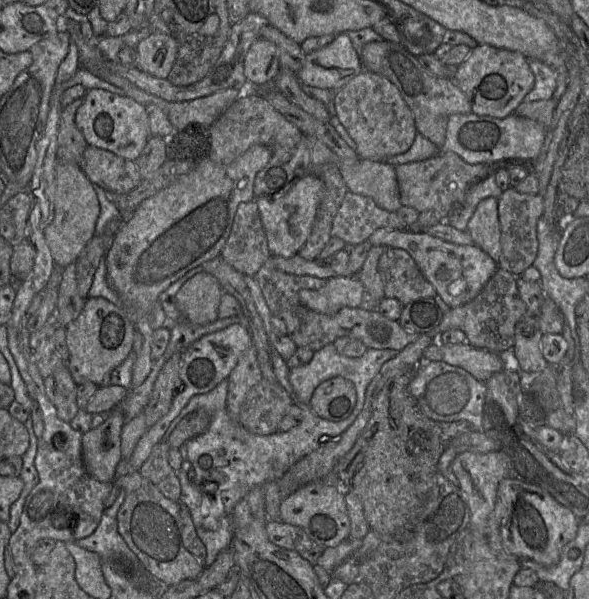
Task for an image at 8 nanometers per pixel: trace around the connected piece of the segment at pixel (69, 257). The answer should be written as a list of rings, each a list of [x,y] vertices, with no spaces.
[[[56,162],[53,219],[44,230],[54,264],[63,269],[75,263],[83,248],[95,236],[100,204],[95,185],[89,180],[81,166],[69,162]]]

